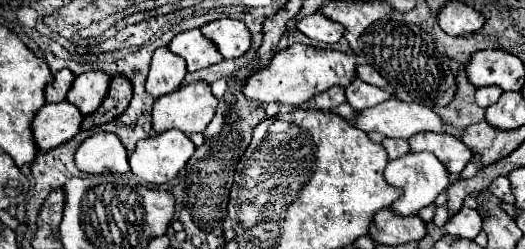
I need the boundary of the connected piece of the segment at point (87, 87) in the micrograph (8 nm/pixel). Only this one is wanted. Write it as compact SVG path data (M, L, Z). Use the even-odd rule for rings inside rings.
M104 71L82 73L74 79L74 83L68 91L68 101L74 103L84 115L90 115L104 101L108 87L110 87L110 75L108 73L104 73Z

